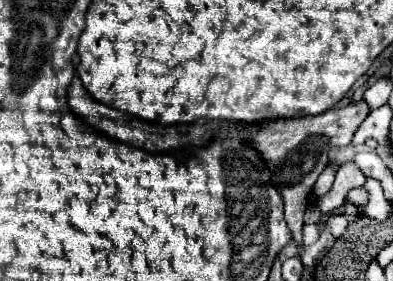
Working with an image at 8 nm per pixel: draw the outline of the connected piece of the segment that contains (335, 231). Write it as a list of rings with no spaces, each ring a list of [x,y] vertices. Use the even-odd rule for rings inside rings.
[[[333,216],[327,222],[327,230],[329,230],[329,234],[333,238],[341,238],[343,232],[345,232],[345,228],[347,228],[347,218],[345,216]]]

